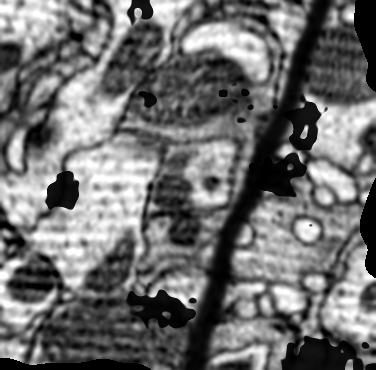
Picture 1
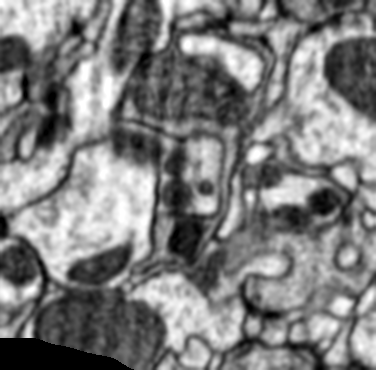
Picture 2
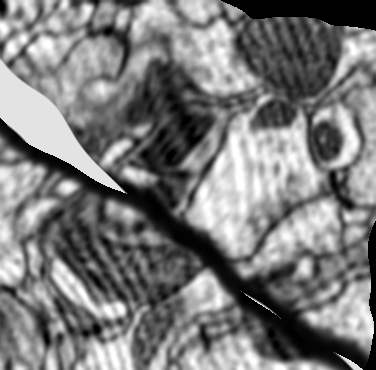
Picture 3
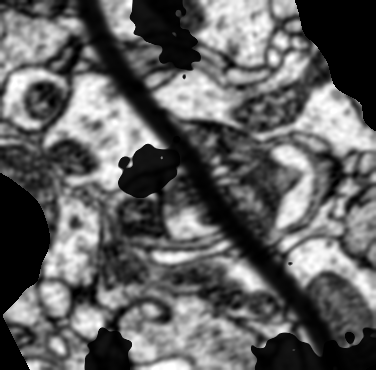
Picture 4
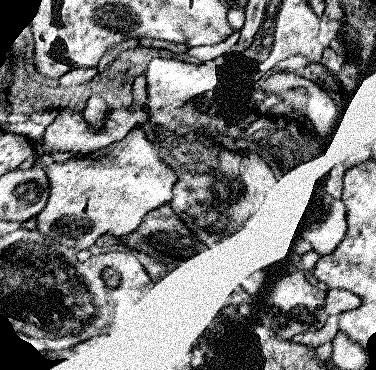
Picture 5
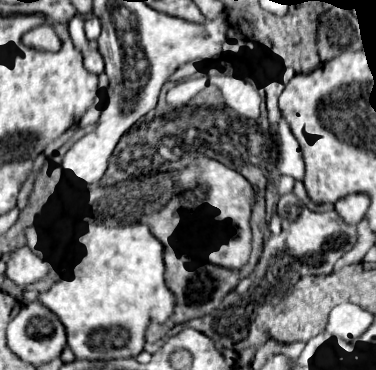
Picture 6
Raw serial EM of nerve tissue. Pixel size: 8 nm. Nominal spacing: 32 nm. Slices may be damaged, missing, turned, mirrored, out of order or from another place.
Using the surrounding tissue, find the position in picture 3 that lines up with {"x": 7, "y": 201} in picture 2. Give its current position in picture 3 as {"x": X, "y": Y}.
{"x": 329, "y": 209}

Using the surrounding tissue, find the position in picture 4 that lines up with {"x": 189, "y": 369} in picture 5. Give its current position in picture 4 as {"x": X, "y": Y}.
{"x": 78, "y": 278}

